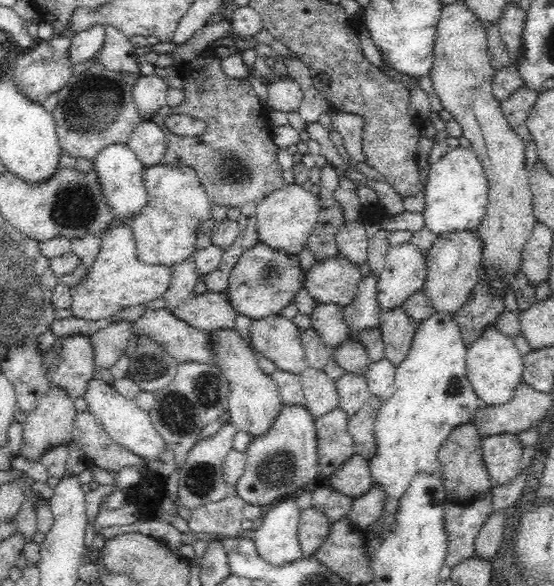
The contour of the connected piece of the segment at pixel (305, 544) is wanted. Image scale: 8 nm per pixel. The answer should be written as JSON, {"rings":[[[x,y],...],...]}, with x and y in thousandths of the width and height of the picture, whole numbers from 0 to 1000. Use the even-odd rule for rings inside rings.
{"rings":[[[567,863],[545,870],[538,913],[545,947],[565,947],[576,939],[583,925],[594,916],[599,894],[583,870],[574,870]]]}

